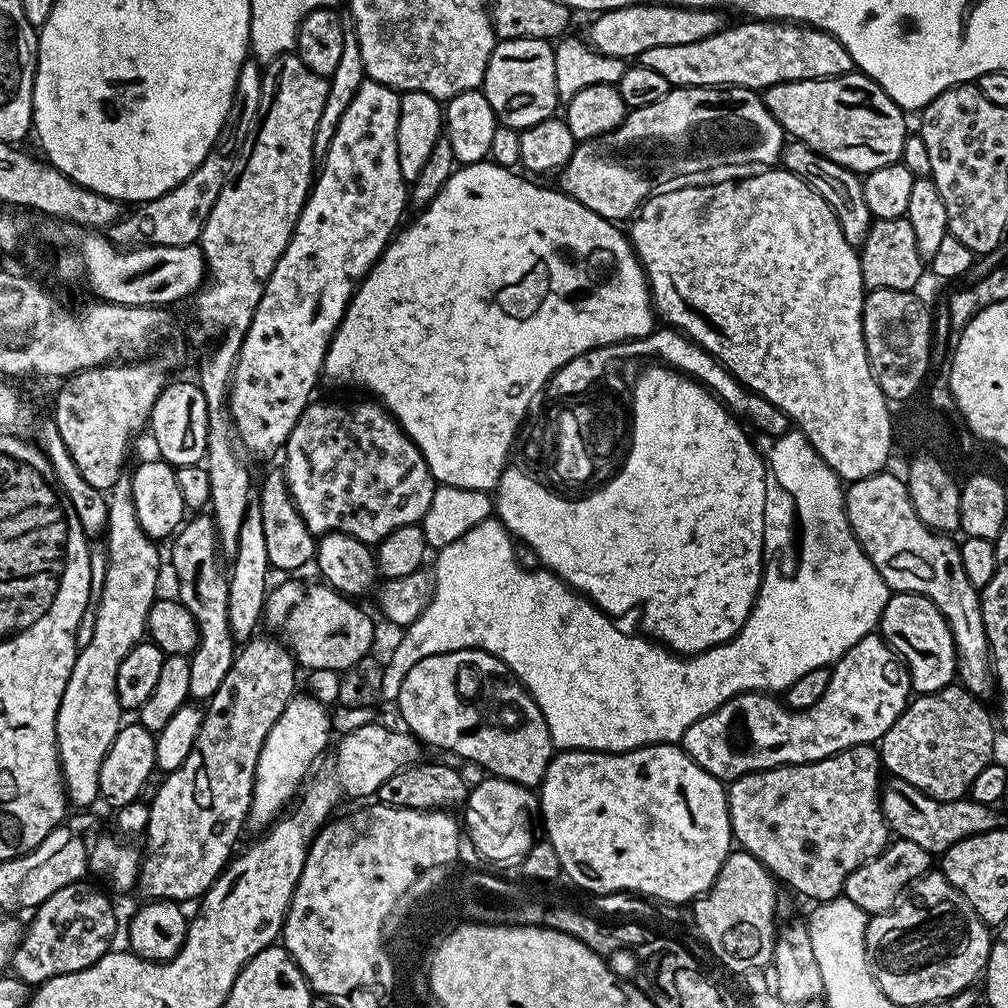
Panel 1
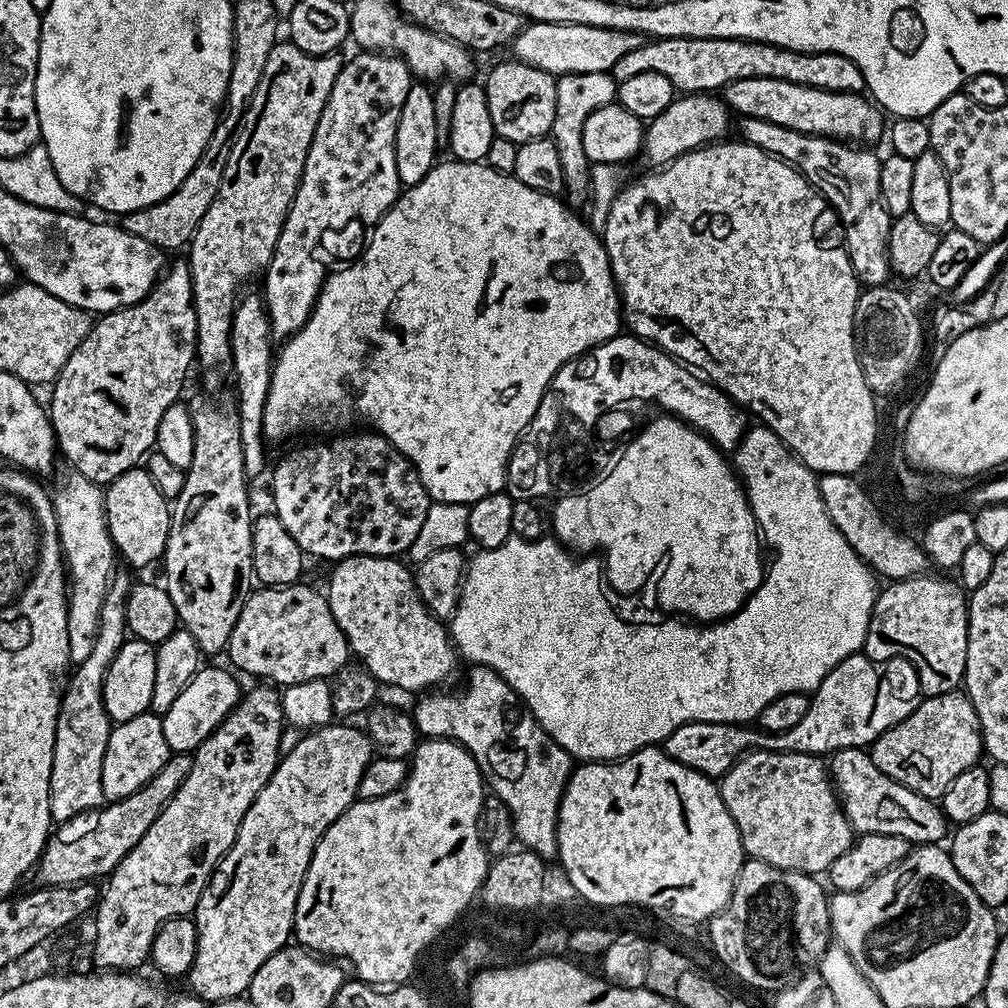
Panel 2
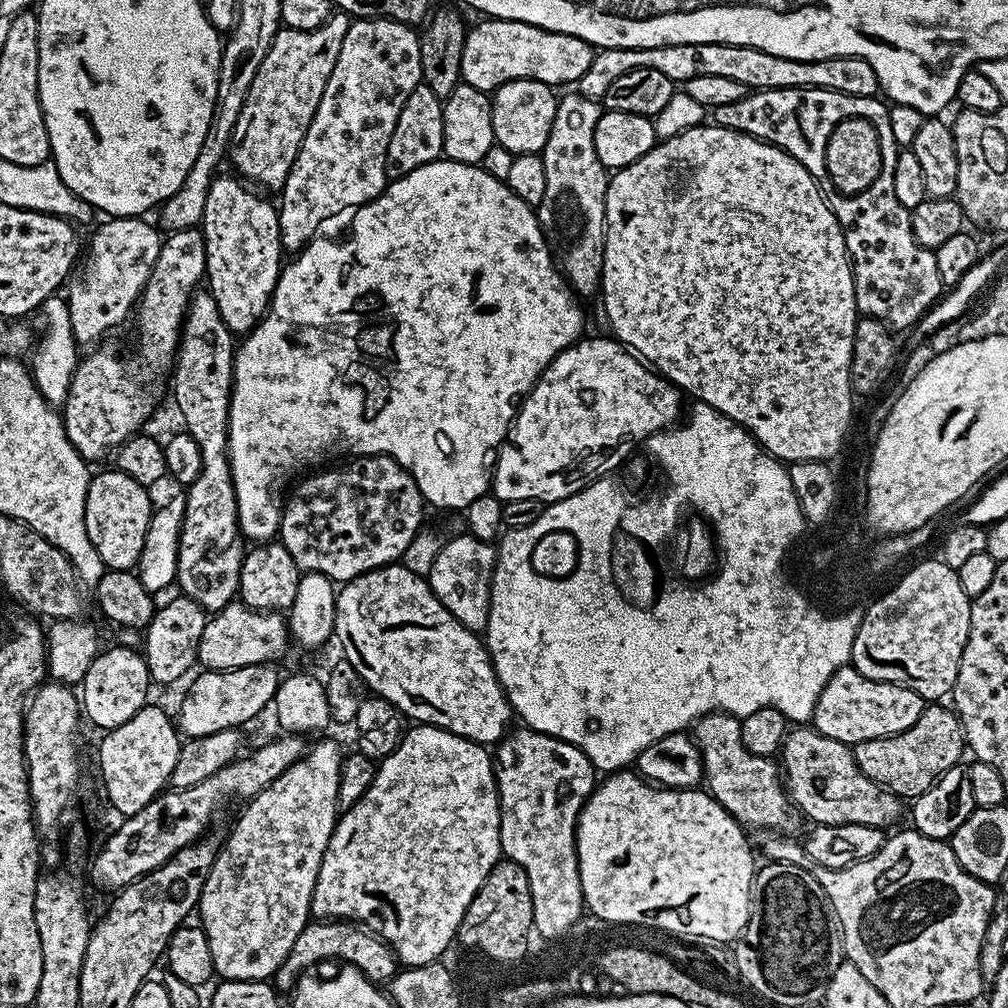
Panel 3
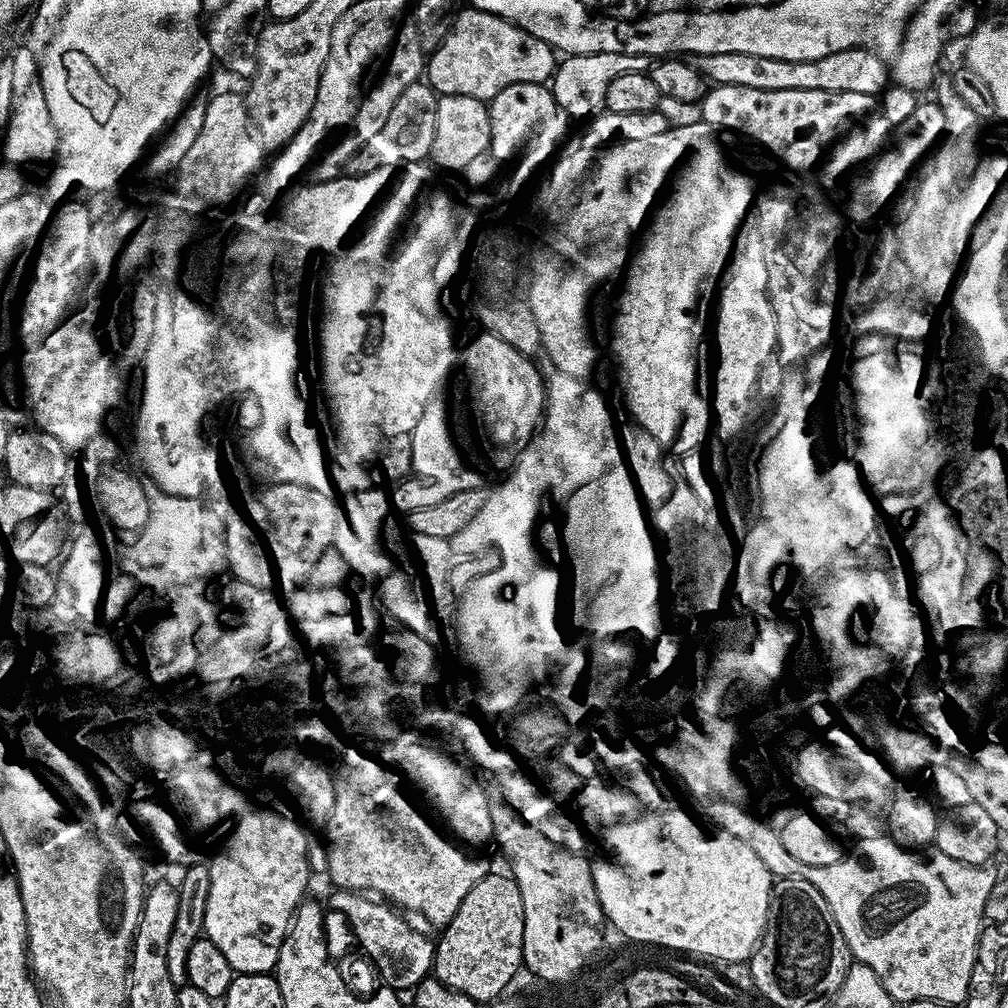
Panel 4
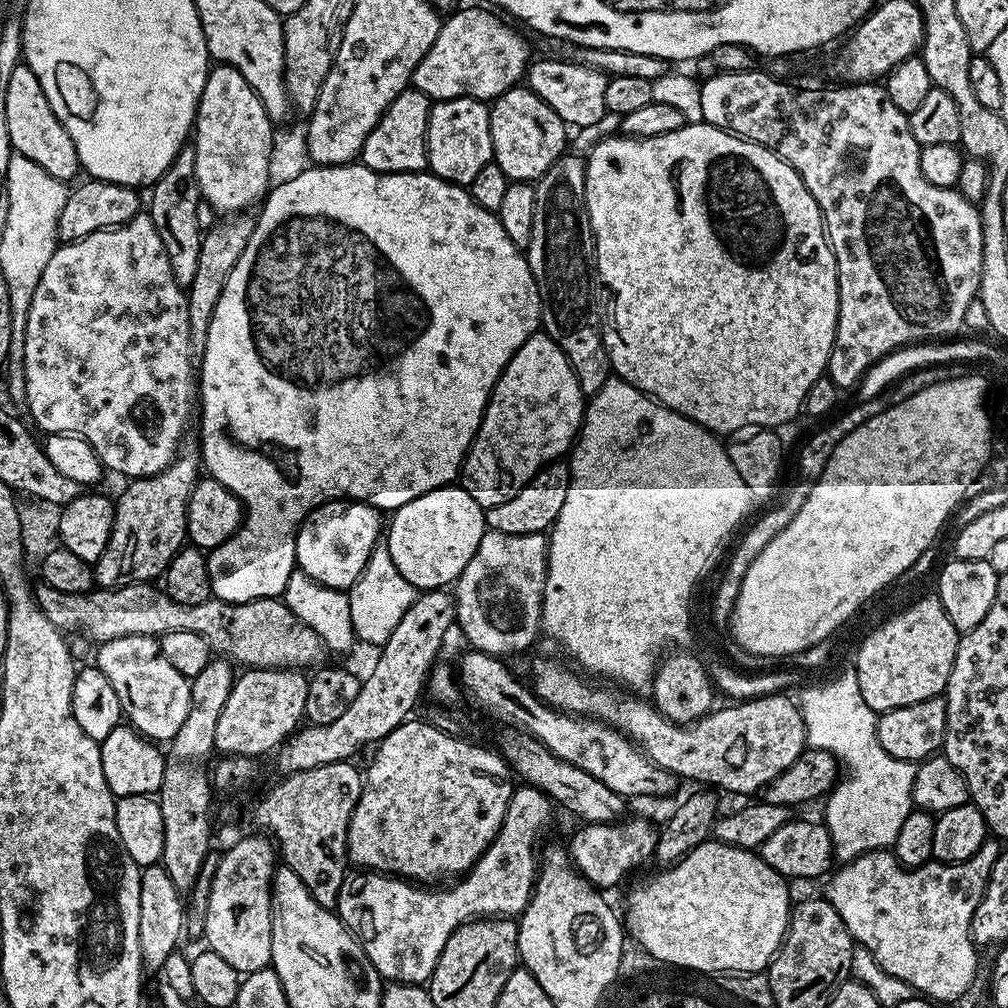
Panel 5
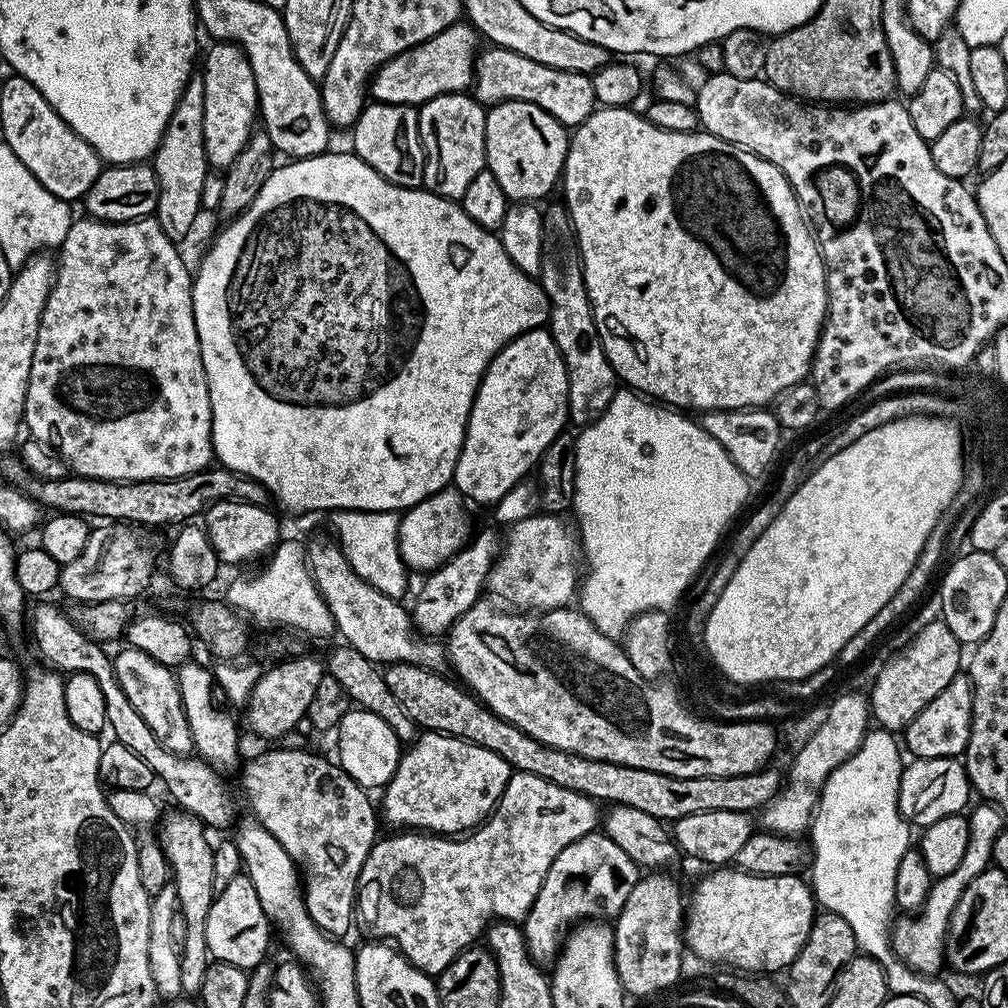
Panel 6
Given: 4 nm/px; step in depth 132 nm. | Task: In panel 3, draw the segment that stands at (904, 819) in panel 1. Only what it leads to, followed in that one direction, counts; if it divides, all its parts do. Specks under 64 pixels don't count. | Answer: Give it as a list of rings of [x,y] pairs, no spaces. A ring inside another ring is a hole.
[[[796,726],[788,733],[782,749],[782,775],[788,797],[798,809],[801,817],[809,816],[813,825],[817,824],[861,824],[887,829],[900,816],[901,797],[889,792],[883,784],[875,784],[862,770],[858,770],[858,762],[854,758],[849,745],[838,742],[834,738],[826,738],[811,726]]]

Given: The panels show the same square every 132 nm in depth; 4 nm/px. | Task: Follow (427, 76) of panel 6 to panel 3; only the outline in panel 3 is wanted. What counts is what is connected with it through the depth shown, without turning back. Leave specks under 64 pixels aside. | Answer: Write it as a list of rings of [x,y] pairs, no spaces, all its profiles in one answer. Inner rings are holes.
[[[495,18],[481,19],[481,24],[476,24],[467,29],[465,46],[462,48],[460,78],[463,83],[474,86],[478,90],[492,94],[496,89],[501,88],[506,82],[511,80],[537,80],[543,84],[559,86],[575,85],[590,70],[594,49],[591,44],[587,44],[582,38],[574,38],[570,34],[561,32],[548,32],[544,28],[539,28],[526,22],[517,20],[497,20]]]

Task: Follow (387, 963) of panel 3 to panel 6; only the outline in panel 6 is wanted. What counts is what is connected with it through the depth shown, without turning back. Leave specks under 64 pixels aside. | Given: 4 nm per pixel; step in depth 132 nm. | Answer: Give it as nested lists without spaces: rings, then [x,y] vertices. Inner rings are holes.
[[[513,771],[512,777],[508,779],[508,785],[506,790],[502,794],[502,798],[499,802],[496,803],[496,808],[492,811],[491,816],[480,825],[479,828],[473,828],[471,832],[467,833],[463,838],[453,838],[450,836],[441,836],[439,834],[425,834],[419,830],[404,830],[399,834],[392,834],[396,836],[388,836],[383,840],[383,838],[377,839],[376,845],[370,850],[370,854],[366,858],[366,862],[362,866],[362,874],[358,878],[358,886],[356,887],[356,914],[354,917],[355,923],[358,925],[358,928],[361,928],[365,932],[365,937],[371,938],[376,942],[387,942],[393,945],[396,951],[401,952],[407,960],[413,964],[414,967],[419,972],[425,972],[427,976],[433,978],[439,977],[441,972],[446,970],[446,966],[450,966],[450,962],[454,962],[454,958],[460,952],[466,951],[468,948],[473,947],[476,940],[485,935],[486,929],[493,922],[520,922],[523,921],[524,917],[528,915],[530,909],[534,906],[534,898],[538,898],[538,890],[542,890],[542,882],[546,878],[546,874],[550,870],[550,866],[554,862],[554,858],[558,858],[558,854],[562,854],[562,850],[566,850],[566,846],[570,846],[570,842],[578,842],[578,838],[583,836],[590,835],[591,832],[597,831],[598,828],[598,812],[596,816],[596,808],[598,808],[597,801],[592,800],[589,796],[583,796],[582,794],[574,794],[574,790],[562,790],[562,786],[554,786],[554,782],[546,782],[546,778],[538,778],[534,774],[526,774],[525,772]]]

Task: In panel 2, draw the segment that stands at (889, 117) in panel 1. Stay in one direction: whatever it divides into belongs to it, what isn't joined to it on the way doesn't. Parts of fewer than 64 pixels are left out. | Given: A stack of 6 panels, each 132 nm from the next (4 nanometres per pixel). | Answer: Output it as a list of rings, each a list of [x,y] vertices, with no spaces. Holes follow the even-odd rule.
[[[742,78],[735,80],[733,84],[724,85],[722,99],[735,115],[737,112],[737,117],[749,116],[762,122],[774,122],[774,126],[786,126],[790,130],[798,130],[811,136],[830,136],[833,140],[863,142],[872,146],[886,132],[885,113],[867,95],[859,92],[827,92],[821,88],[786,82],[782,78]]]

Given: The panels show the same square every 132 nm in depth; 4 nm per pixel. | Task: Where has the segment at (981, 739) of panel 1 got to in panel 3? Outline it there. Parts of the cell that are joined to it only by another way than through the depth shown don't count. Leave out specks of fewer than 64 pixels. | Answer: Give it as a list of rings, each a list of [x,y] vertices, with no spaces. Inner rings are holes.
[[[940,702],[929,703],[922,710],[918,722],[910,726],[910,730],[902,730],[893,736],[883,736],[855,744],[852,753],[858,762],[858,770],[862,770],[862,774],[866,774],[866,778],[870,778],[875,784],[883,784],[889,792],[901,798],[915,798],[930,790],[930,786],[943,772],[961,763],[960,755],[965,755],[966,752],[962,722],[951,707],[943,708],[944,706]]]

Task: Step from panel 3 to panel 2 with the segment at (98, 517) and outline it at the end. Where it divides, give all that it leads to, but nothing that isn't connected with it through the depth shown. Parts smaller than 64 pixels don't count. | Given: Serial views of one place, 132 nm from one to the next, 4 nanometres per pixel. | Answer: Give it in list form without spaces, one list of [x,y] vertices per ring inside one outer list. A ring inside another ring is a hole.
[[[147,467],[130,468],[104,488],[104,517],[112,546],[119,559],[129,564],[129,569],[144,568],[163,557],[166,538],[170,534],[172,510],[162,490],[154,486],[154,478],[150,478]]]

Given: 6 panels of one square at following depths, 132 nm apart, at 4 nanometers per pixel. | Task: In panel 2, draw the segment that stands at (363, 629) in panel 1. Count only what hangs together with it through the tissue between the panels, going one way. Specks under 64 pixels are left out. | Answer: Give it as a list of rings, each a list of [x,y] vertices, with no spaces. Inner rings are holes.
[[[304,583],[260,586],[249,592],[226,649],[233,669],[241,668],[252,676],[261,676],[261,681],[287,686],[331,678],[349,663],[348,639],[334,622],[327,595]]]

